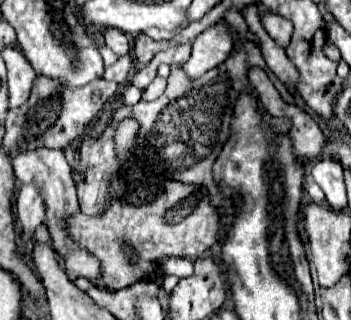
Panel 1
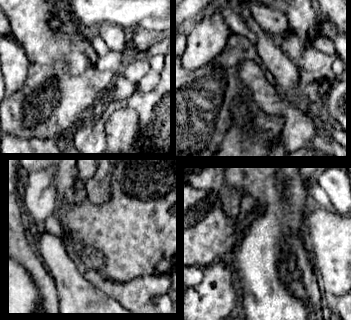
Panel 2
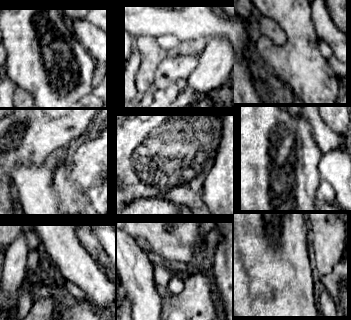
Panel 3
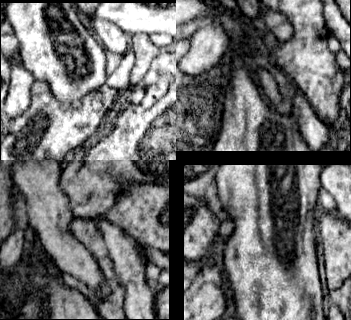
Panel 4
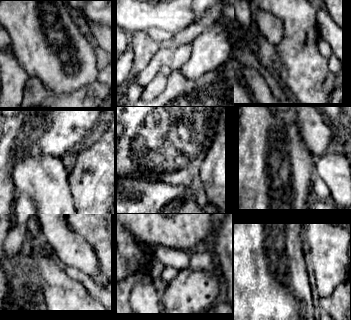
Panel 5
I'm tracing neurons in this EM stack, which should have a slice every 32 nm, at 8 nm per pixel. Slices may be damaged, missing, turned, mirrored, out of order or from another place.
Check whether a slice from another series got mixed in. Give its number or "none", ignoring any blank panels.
none

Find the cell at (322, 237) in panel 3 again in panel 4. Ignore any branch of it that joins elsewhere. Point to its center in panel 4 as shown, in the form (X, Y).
(339, 238)

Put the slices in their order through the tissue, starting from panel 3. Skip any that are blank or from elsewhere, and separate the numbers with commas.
3, 4, 5, 1, 2

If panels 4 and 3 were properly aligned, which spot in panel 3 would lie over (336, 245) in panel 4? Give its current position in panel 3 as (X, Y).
(324, 231)

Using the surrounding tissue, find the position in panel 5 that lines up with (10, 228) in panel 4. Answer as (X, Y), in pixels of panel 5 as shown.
(11, 220)

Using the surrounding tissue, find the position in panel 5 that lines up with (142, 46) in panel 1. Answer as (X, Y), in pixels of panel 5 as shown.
(142, 45)

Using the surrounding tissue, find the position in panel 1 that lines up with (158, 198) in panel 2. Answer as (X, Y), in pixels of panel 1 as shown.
(149, 206)

